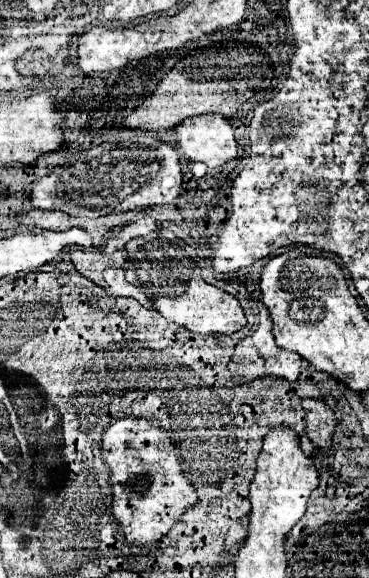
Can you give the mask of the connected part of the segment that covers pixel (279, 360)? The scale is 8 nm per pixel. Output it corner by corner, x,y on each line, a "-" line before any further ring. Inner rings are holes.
260,306
260,324
256,328
256,332
244,340
240,340
234,348
234,354
228,362
228,370
230,370
230,380
236,382
236,384
250,384
258,378
266,378
266,376
272,376
272,378
284,378
284,380
290,380
294,382
298,376
300,376
300,364
302,364
302,358
296,354
296,352
288,352
288,350
282,350
276,346
274,342
274,336
272,336
272,322
270,322
270,316
268,316
268,310
264,306

